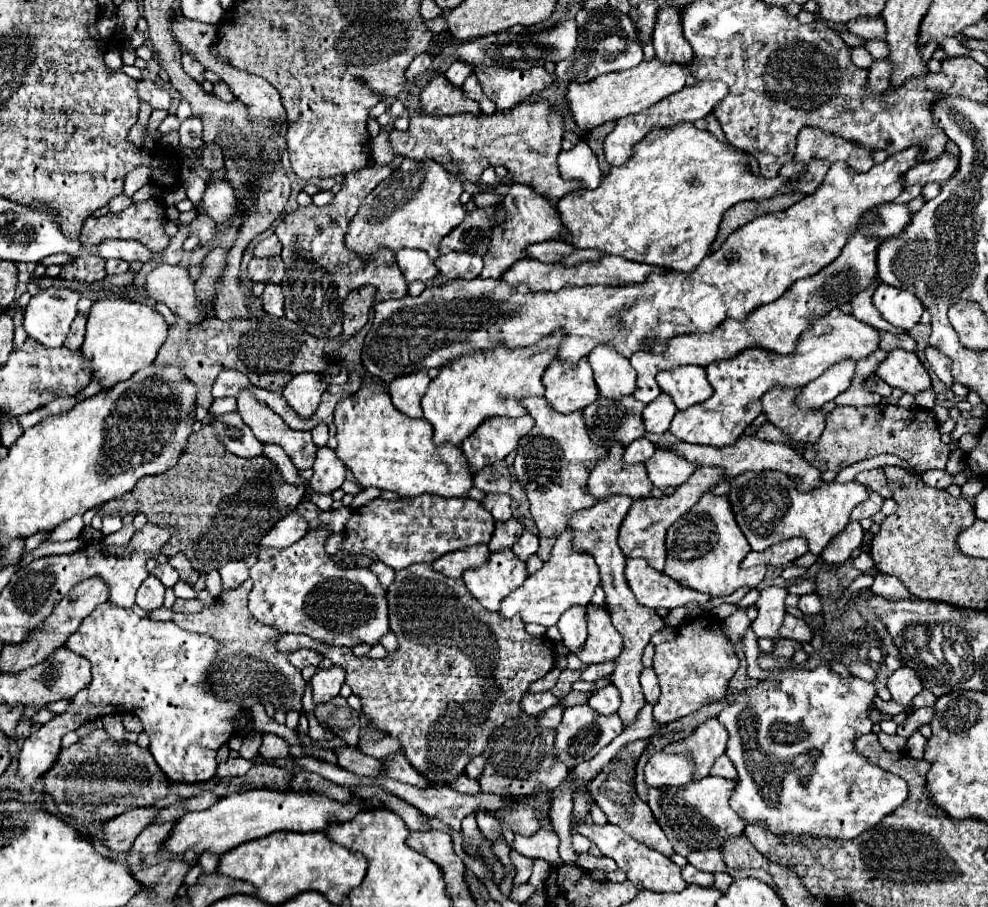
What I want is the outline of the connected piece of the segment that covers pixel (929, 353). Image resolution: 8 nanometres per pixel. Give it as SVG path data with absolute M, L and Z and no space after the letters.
M927 345L925 349L925 357L933 369L933 373L951 389L953 385L953 377L951 377L951 359L947 355L943 355L937 347L933 345Z

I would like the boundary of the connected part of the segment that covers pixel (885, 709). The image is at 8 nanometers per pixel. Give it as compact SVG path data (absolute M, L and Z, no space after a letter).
M878 696L875 697L875 709L881 711L881 713L887 713L887 715L891 715L891 717L905 711L901 705L897 705L897 703L893 703L893 701L883 701L883 699L879 699Z

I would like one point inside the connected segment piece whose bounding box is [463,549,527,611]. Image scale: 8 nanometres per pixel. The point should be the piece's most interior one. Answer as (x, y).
(490, 584)

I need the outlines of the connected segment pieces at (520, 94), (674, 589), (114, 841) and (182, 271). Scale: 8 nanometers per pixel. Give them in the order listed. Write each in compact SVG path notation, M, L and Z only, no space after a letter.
M485 67L485 71L475 71L485 95L499 107L509 109L515 103L547 89L553 77L543 67L531 69L511 69L511 67Z
M627 559L625 579L635 599L645 607L675 609L687 605L689 601L699 601L699 603L709 601L707 595L681 587L671 577L655 571L653 567L649 567L645 559Z
M137 807L133 811L125 811L123 815L107 821L103 825L105 841L115 853L127 853L133 845L133 839L151 823L155 823L161 809L157 807Z
M157 265L145 281L145 291L155 301L169 305L173 313L183 317L187 323L201 323L213 315L213 303L201 305L195 297L195 281L189 271L179 265Z

